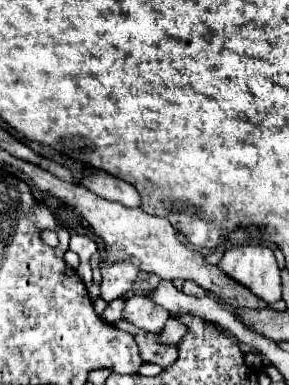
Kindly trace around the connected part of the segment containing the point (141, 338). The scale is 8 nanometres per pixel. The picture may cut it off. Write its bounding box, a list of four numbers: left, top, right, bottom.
[114,321,178,369]

